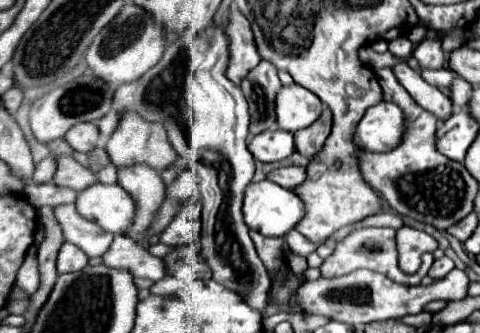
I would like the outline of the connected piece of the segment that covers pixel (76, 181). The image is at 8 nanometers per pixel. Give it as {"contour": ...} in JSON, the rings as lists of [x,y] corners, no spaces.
{"contour":[[[56,156],[56,160],[58,160],[58,170],[54,174],[54,184],[80,192],[98,182],[96,174],[90,168],[78,164],[72,156]]]}

